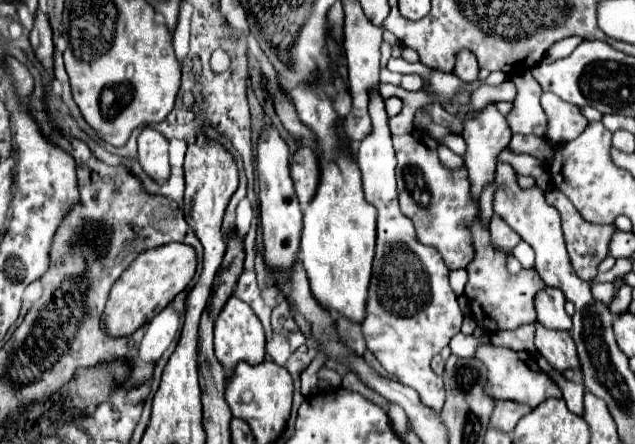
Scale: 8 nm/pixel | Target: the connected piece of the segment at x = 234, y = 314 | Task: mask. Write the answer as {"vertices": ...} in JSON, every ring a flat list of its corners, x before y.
{"vertices":[[230,297,222,313,218,315,218,321,214,327,214,349,224,371,234,371,240,361,246,361,250,365,262,363,266,357,264,347,266,347,266,337,264,337,264,329,256,313,250,309,250,305,246,305,238,297]]}

